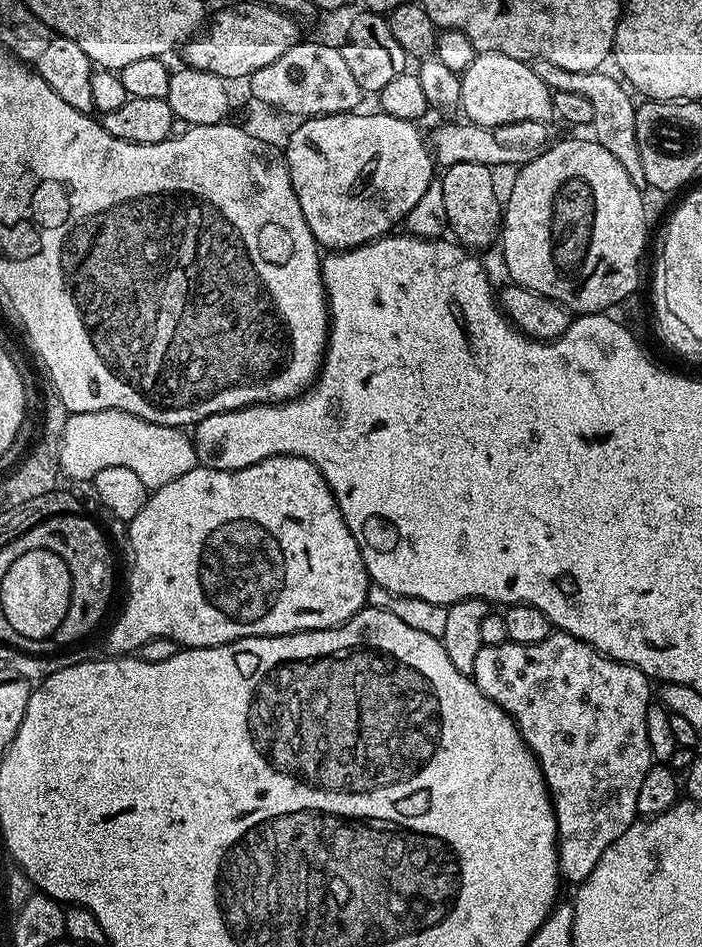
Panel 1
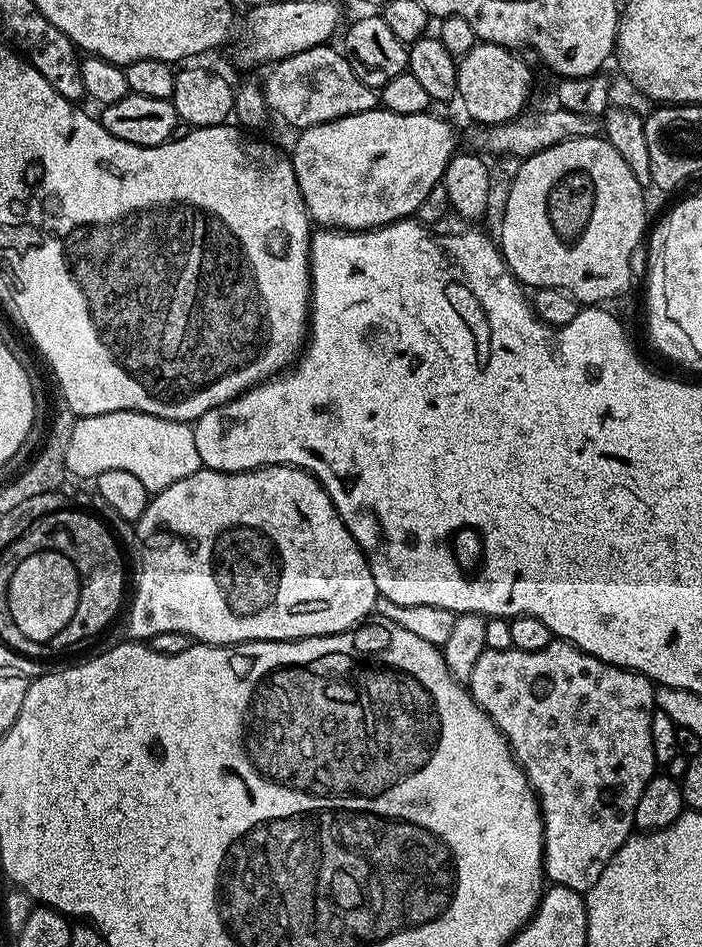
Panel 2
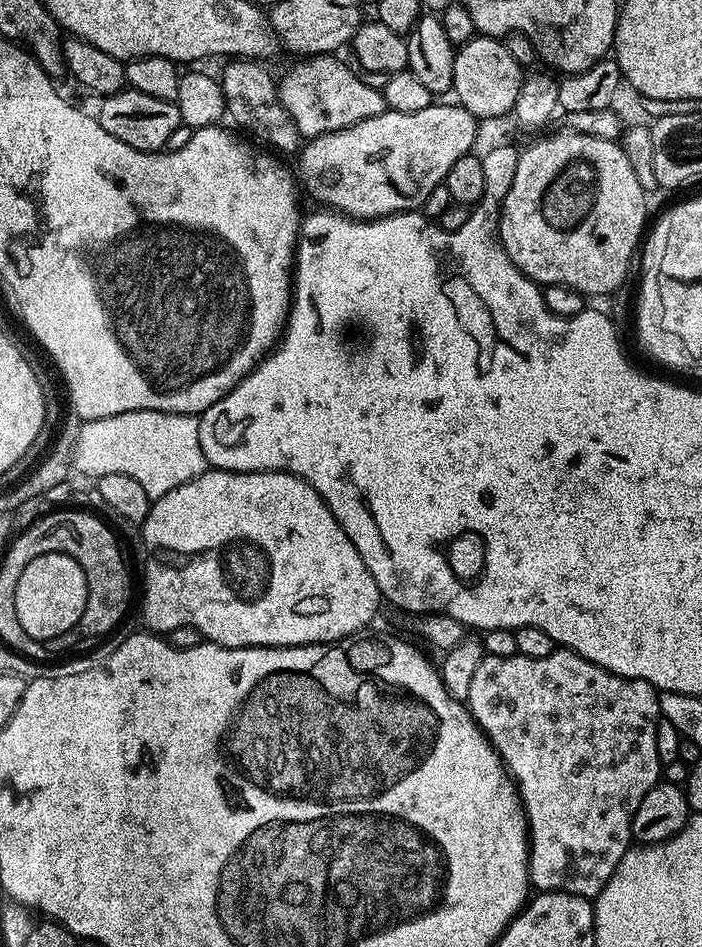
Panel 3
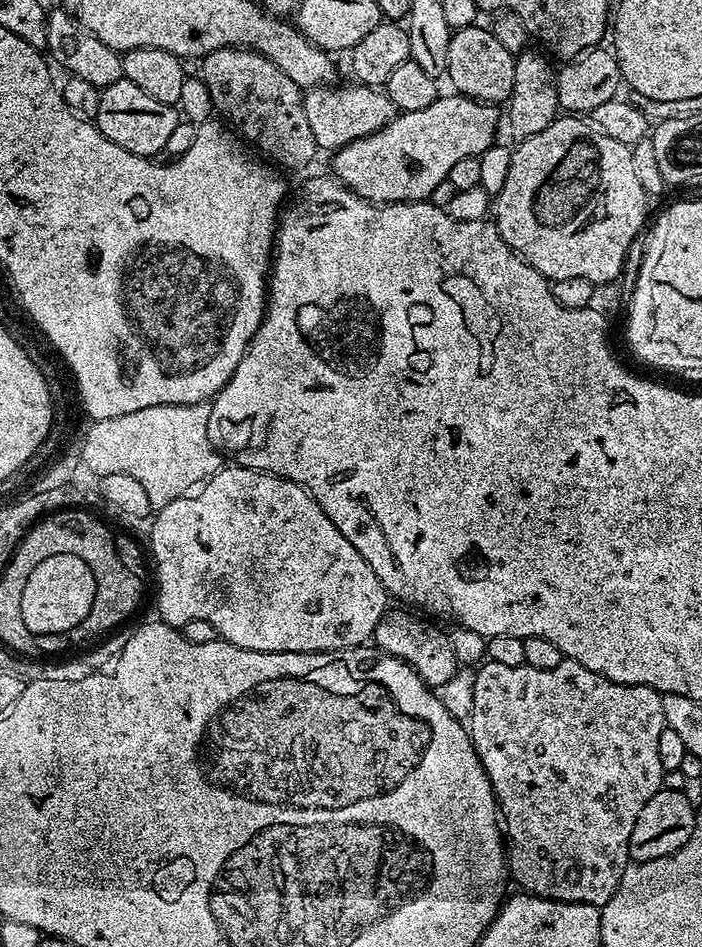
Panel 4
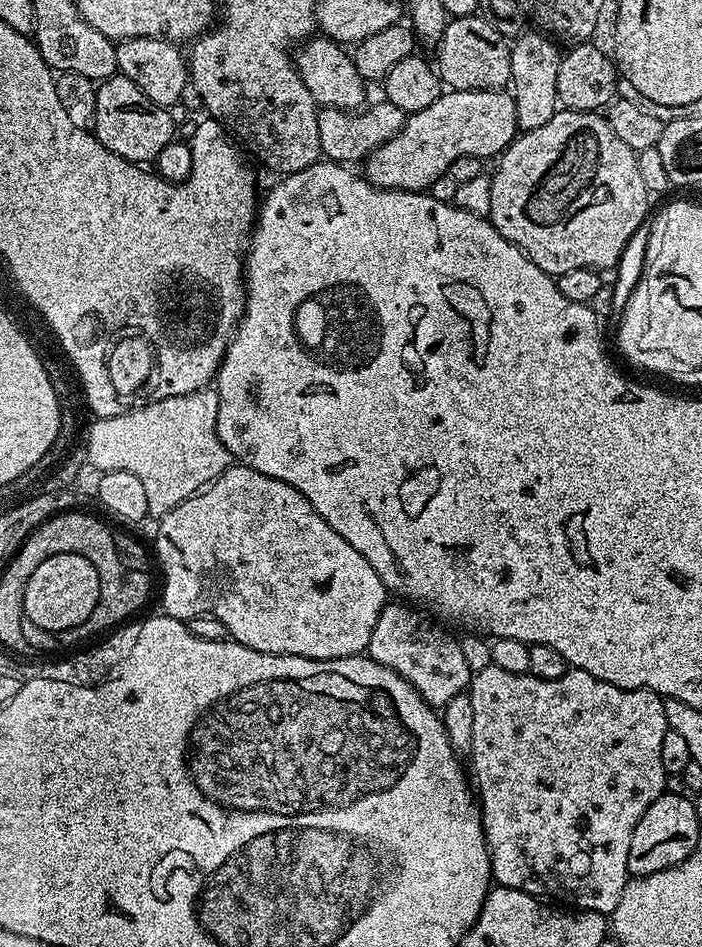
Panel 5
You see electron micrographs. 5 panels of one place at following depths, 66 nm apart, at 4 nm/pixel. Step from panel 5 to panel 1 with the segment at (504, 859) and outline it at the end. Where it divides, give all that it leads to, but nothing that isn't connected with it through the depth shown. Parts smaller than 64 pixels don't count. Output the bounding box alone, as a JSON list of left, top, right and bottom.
[471,631,654,886]

